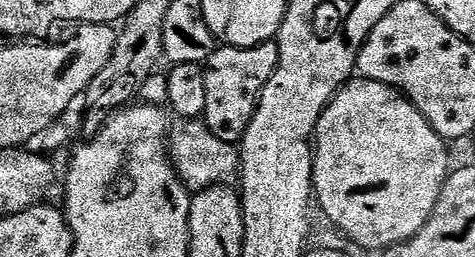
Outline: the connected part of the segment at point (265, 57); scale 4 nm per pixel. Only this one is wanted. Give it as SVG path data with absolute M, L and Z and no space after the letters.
M274 42L257 44L251 48L215 47L204 65L208 82L204 123L212 135L220 138L220 142L237 145L241 141L256 114L264 86L268 86L268 78L272 78L277 65L278 45Z

